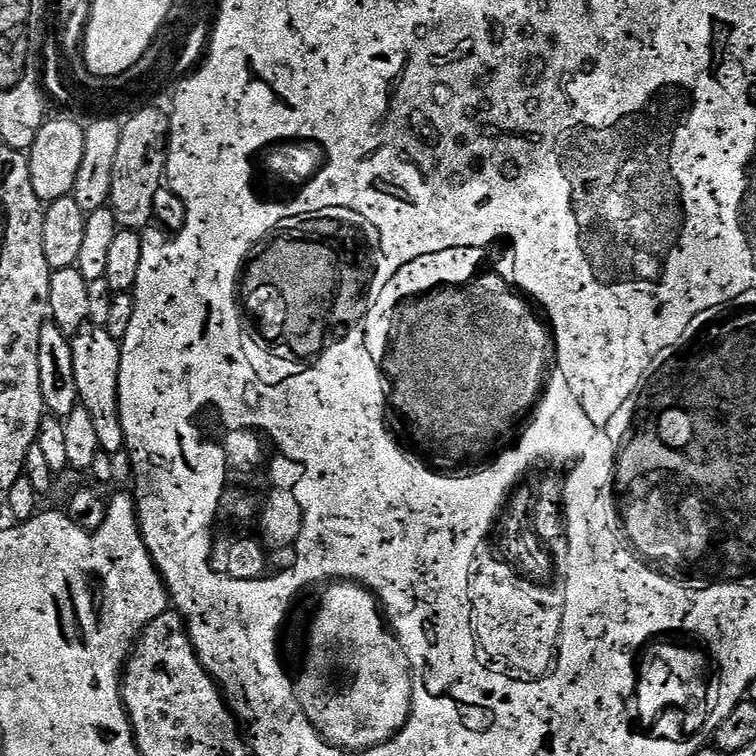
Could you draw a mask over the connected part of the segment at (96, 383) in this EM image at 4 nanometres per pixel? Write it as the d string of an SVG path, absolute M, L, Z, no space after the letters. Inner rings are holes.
M96 328L80 346L75 349L77 386L80 391L79 399L83 407L88 407L92 416L100 419L102 429L94 434L99 441L99 447L105 453L119 452L124 445L124 428L120 425L120 400L116 395L120 392L120 377L122 370L116 367L116 360L125 363L126 352L120 349L120 344L104 328Z

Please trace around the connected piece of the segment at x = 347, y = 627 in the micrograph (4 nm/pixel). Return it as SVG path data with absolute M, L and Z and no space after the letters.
M337 581L331 583L324 591L326 592L320 600L320 606L310 628L304 668L302 674L300 676L297 675L296 678L296 693L300 700L301 708L319 729L321 735L326 737L331 743L336 744L337 747L347 748L352 752L366 748L374 747L373 749L375 749L381 747L385 741L404 728L409 714L412 712L414 691L412 692L412 666L410 664L410 662L412 663L412 658L409 649L390 628L388 630L380 614L379 606L381 607L381 605L377 597L363 585L354 584L351 581Z

